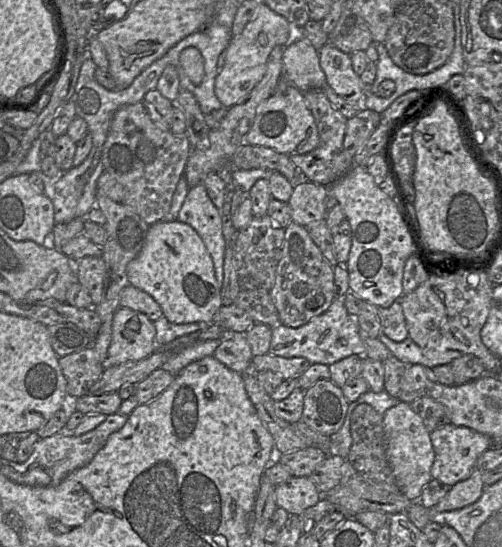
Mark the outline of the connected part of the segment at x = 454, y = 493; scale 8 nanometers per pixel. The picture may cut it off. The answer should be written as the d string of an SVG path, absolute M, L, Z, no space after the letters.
M475 468L468 479L451 486L447 494L429 510L432 521L434 516L442 512L458 510L475 503L486 487L482 481L482 472Z

